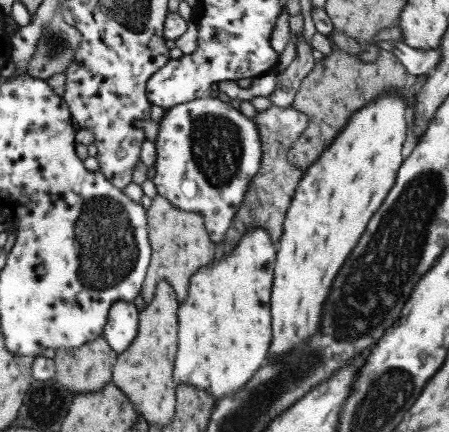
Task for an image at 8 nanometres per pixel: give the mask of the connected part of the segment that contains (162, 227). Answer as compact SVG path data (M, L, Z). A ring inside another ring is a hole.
M156 195L151 199L150 207L145 211L150 261L140 288L140 295L148 303L154 288L160 280L165 280L173 289L177 302L187 294L189 277L201 267L211 264L214 242L207 234L201 215L175 208L166 198Z

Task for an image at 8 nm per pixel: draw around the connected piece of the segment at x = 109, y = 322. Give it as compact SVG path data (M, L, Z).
M116 300L107 311L102 337L118 355L132 343L138 327L138 312L131 301Z

